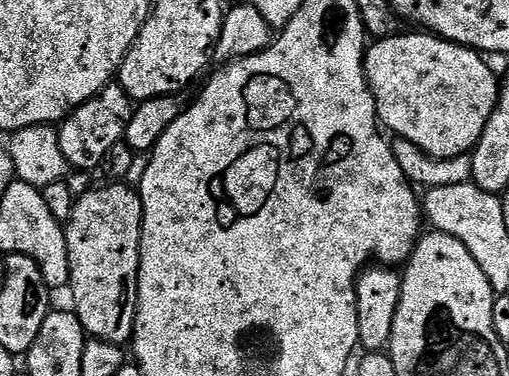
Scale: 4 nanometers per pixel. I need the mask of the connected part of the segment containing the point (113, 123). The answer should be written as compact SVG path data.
M110 82L98 96L93 96L83 106L70 112L59 124L59 146L63 150L63 158L67 158L70 169L100 169L101 160L111 150L111 146L122 143L128 123L134 112L134 101L129 99L120 83Z

